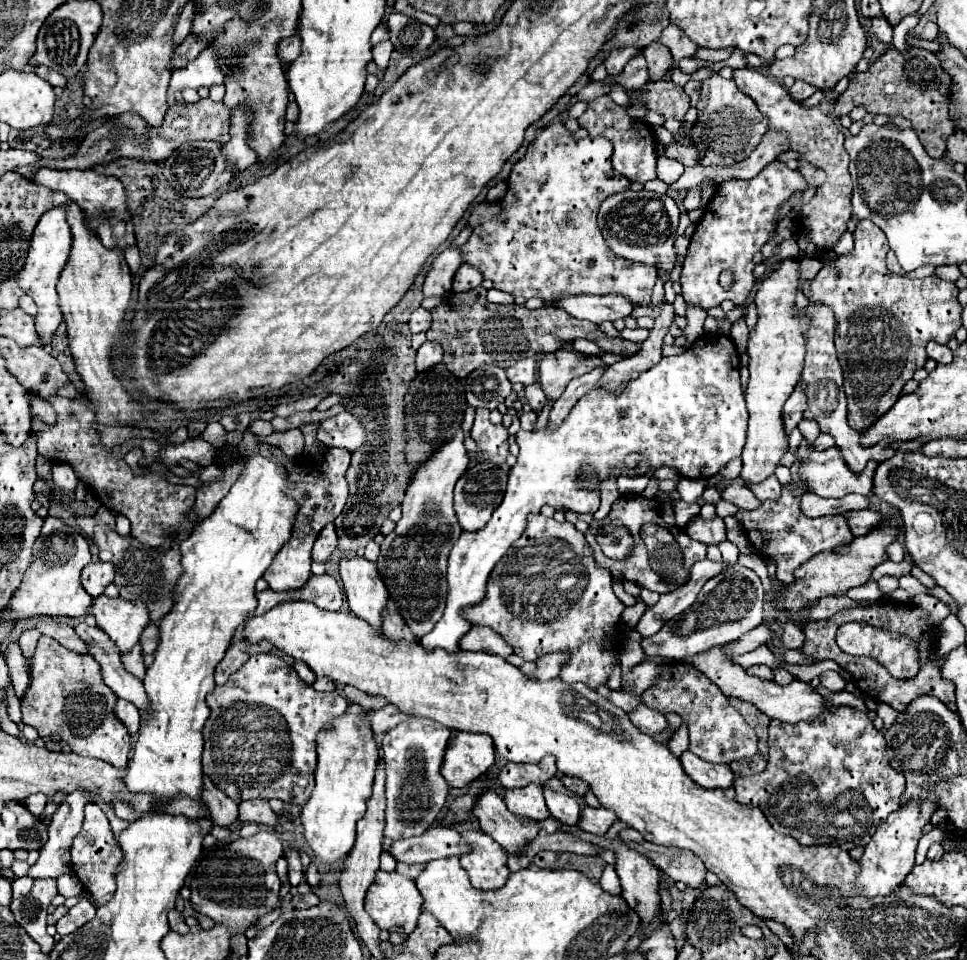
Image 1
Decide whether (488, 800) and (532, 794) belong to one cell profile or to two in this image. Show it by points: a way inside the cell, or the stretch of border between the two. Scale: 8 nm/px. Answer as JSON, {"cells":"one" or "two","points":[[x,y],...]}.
{"cells":"two","points":[[504,799],[506,806],[518,816],[523,816],[533,821],[544,821],[549,815]]}

